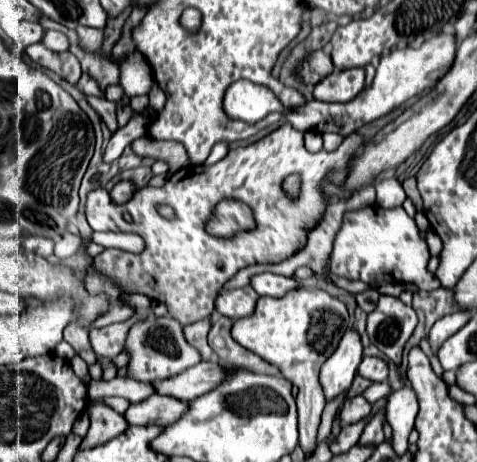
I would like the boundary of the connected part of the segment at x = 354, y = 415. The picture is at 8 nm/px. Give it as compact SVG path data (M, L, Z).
M356 395L352 399L344 399L342 409L340 409L340 421L342 423L356 423L362 417L366 417L370 413L370 409L372 409L372 405L362 395Z

